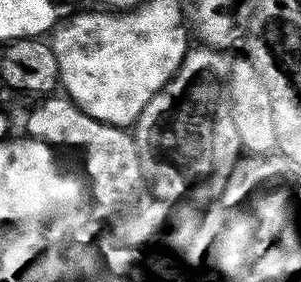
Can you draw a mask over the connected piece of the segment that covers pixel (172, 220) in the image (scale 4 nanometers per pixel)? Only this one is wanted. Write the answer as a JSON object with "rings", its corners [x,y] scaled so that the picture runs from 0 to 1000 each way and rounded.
{"rings":[[[179,337],[163,348],[156,372],[113,387],[86,415],[83,482],[113,486],[123,500],[156,500],[173,518],[259,528],[272,553],[272,599],[322,766],[352,784],[382,812],[389,837],[409,858],[435,862],[452,876],[515,869],[518,879],[551,879],[558,894],[581,897],[618,940],[658,940],[688,922],[691,901],[708,887],[708,855],[721,840],[728,801],[698,770],[671,770],[674,745],[654,727],[628,720],[581,720],[548,713],[498,674],[498,649],[485,635],[485,610],[465,578],[465,535],[452,521],[452,493],[429,454],[399,443],[362,443],[322,429],[249,372],[216,337]]]}

